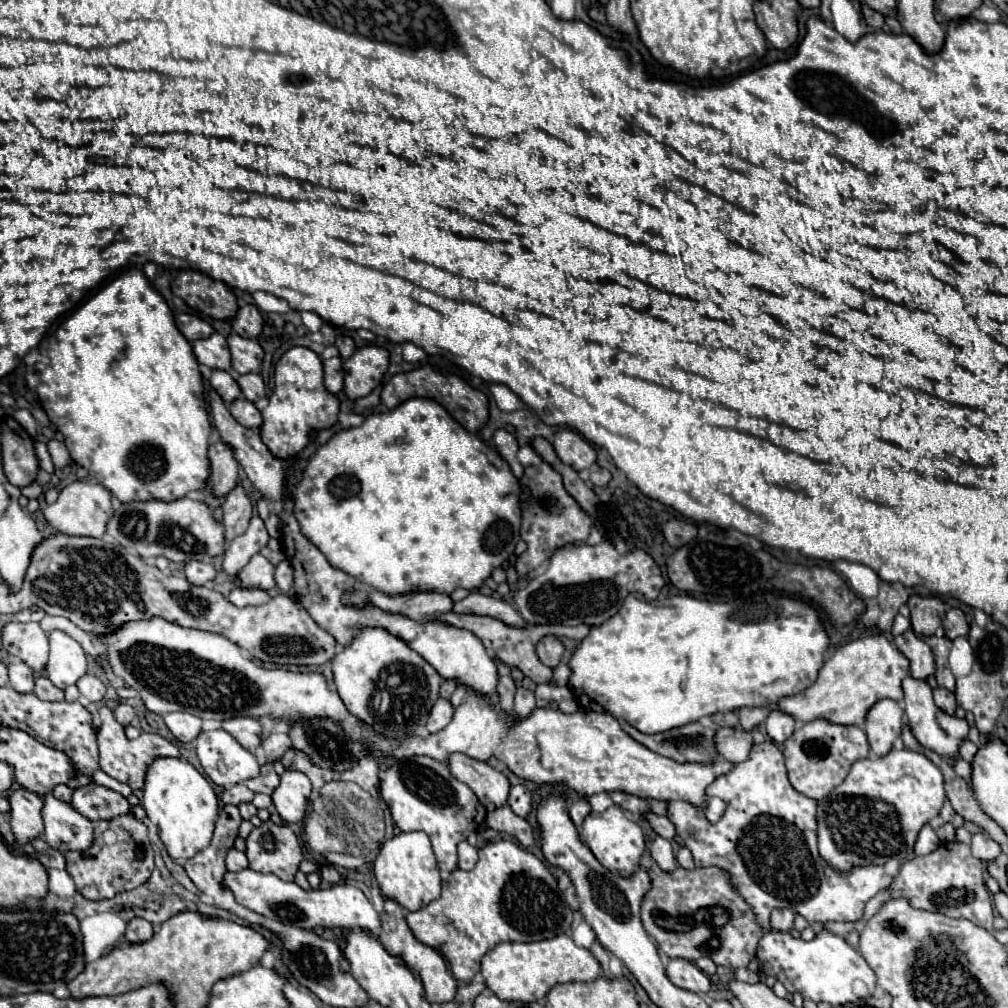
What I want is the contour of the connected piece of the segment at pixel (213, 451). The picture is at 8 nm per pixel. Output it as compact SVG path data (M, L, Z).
M217 442L209 448L209 464L211 464L211 476L209 476L209 482L211 482L211 492L213 496L227 496L229 490L233 490L237 486L237 470L239 470L239 464L233 456L233 450L223 444L223 442Z

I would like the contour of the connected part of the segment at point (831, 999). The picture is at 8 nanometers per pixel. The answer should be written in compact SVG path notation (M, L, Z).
M769 930L757 946L757 960L763 974L775 976L791 994L801 992L803 998L811 998L813 1002L839 1006L865 1000L875 992L875 972L869 968L865 958L843 938L827 930L819 932L813 942L793 938L789 932Z

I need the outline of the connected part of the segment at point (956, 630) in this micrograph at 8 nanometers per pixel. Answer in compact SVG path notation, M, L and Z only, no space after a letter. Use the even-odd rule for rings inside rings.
M951 608L943 620L943 630L949 640L955 640L959 636L969 634L969 624L965 620L965 614L959 608Z

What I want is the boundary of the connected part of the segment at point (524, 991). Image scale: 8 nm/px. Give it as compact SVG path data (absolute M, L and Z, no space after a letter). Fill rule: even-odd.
M561 934L551 940L529 944L497 944L485 954L481 974L487 988L493 990L501 1000L539 1002L559 982L591 982L599 978L601 964L591 950L575 946L569 936Z

